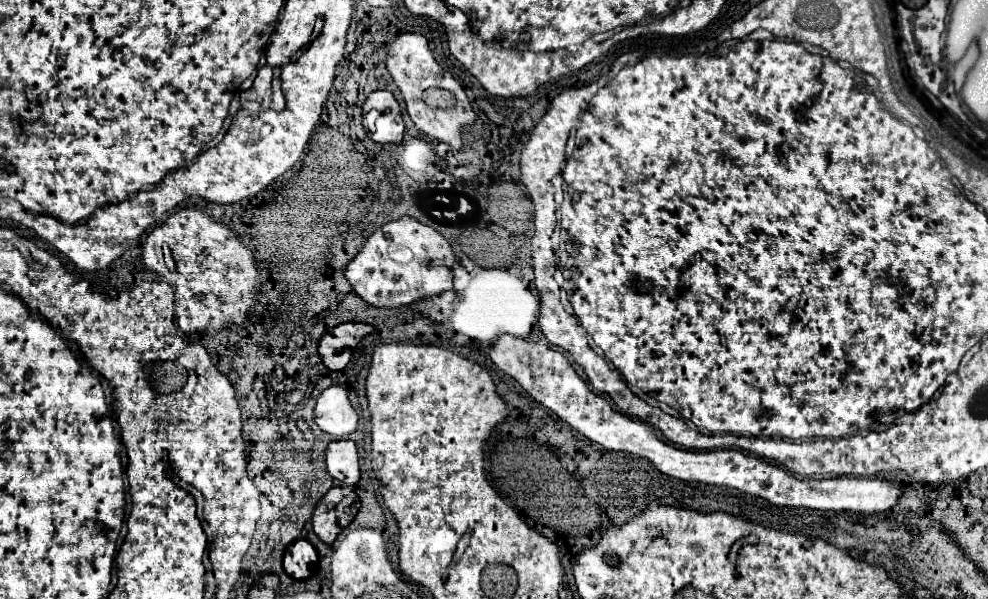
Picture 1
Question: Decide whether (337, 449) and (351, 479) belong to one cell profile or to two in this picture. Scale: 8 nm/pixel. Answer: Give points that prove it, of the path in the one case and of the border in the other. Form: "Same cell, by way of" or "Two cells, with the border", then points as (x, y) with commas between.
Same cell, by way of (352, 478)

